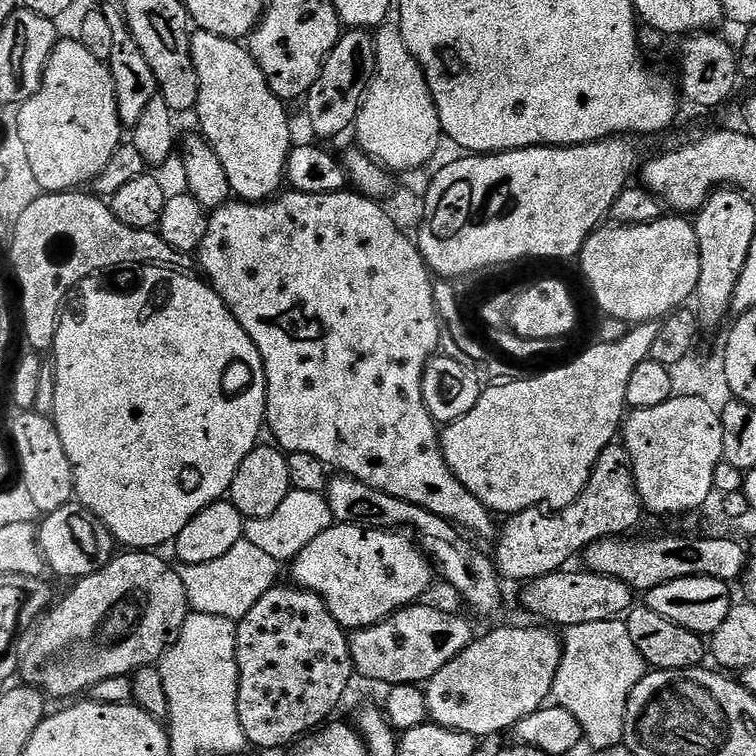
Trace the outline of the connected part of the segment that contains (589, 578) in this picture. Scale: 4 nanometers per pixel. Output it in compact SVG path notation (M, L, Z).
M561 570L551 572L537 580L527 581L524 592L524 604L528 607L528 612L532 616L537 616L545 625L554 626L557 624L560 630L567 630L574 626L586 626L590 622L606 622L607 620L619 620L625 614L632 611L634 607L634 589L621 580L603 576L597 572L581 570L581 572L568 572L572 570Z

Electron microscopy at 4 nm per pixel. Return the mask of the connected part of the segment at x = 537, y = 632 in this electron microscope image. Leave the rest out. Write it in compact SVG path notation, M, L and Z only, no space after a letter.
M543 627L540 628L500 628L472 641L462 654L453 658L434 678L428 681L425 687L425 696L427 698L429 719L435 724L446 726L448 729L462 730L463 733L470 733L471 736L483 738L483 736L492 736L506 729L506 731L513 729L519 721L543 707L551 697L554 678L557 676L558 666L561 664L563 643L558 636L555 637L550 633L553 631Z

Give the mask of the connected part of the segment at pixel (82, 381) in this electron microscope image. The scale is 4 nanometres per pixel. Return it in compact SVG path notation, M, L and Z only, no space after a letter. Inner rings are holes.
M163 266L153 267L149 272L152 273L133 292L103 292L98 285L92 284L96 282L85 282L73 288L60 310L56 340L50 349L50 356L56 359L51 418L56 424L58 438L62 438L66 458L70 458L76 487L75 499L89 516L103 524L117 545L125 544L123 547L128 550L160 550L163 544L171 545L176 536L182 534L182 526L186 526L190 518L194 518L217 500L225 499L231 493L238 466L242 466L244 459L261 443L260 431L265 431L268 410L268 379L264 373L264 363L258 354L258 346L254 346L250 334L242 330L238 318L234 318L234 314L224 305L212 285L196 276L183 276L182 273ZM237 378L241 382L242 392L231 396L226 385Z

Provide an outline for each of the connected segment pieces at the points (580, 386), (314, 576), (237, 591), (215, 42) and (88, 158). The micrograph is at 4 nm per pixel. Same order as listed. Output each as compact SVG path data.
M656 322L637 324L629 327L625 331L624 337L617 340L616 343L593 343L593 348L586 349L577 360L572 360L569 364L562 365L561 368L552 368L549 372L542 373L541 376L530 377L529 380L512 378L507 382L496 382L485 387L480 393L474 410L470 410L470 414L462 414L462 418L458 418L452 424L447 425L439 433L440 452L446 458L446 466L450 466L454 478L458 478L458 482L462 482L462 486L466 486L466 490L470 494L474 494L474 498L478 498L478 502L486 505L489 512L493 514L499 514L499 512L515 514L525 512L528 508L540 508L541 506L548 510L559 510L573 504L582 494L584 487L588 485L588 479L592 476L593 470L596 469L596 463L602 450L606 450L606 446L613 443L621 431L626 419L626 385L630 382L630 374L634 374L635 368L643 360L648 359L650 346L654 346L654 338L658 338L659 329L660 324Z
M333 523L306 550L302 550L291 561L291 583L297 588L318 594L330 610L330 614L345 630L355 630L374 626L388 616L393 616L401 608L408 607L425 599L428 587L432 584L434 565L423 552L420 545L411 535L403 536L400 530L387 528L363 528L360 524Z
M245 539L236 542L226 554L211 562L175 565L191 611L230 618L237 622L250 612L250 608L263 594L279 583L280 568L282 566L278 560Z
M199 30L193 31L191 38L192 68L198 74L194 116L200 119L199 131L214 150L214 154L218 154L218 162L222 162L222 170L226 170L226 178L232 187L232 196L250 204L267 202L281 191L280 183L285 183L288 154L294 147L292 128L288 125L288 112L284 109L287 108L285 101L272 93L258 62L241 41Z
M76 38L61 39L57 43L48 59L44 77L40 79L40 89L19 105L17 112L20 113L14 118L14 124L26 146L26 155L38 178L38 186L44 192L71 192L91 185L95 177L106 170L107 163L122 143L112 72L105 61L94 58L94 54L90 54L90 50L86 50Z

